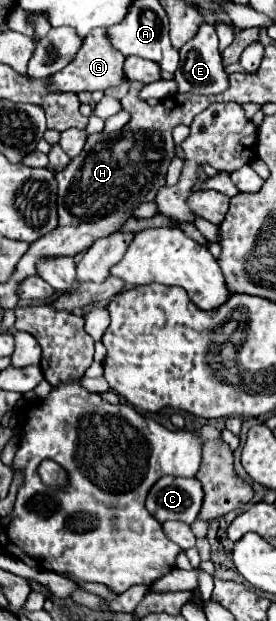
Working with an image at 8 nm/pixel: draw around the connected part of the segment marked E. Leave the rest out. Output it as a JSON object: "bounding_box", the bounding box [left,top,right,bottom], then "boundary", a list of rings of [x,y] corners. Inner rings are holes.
{"bounding_box":[174,24,230,94],"boundary":[[[202,24],[198,36],[194,36],[194,40],[188,40],[182,48],[180,48],[180,64],[178,70],[174,72],[174,80],[178,84],[178,92],[190,92],[190,94],[222,94],[230,84],[228,84],[228,74],[224,72],[224,64],[222,64],[222,56],[218,52],[218,36],[214,26],[210,24]]]}

